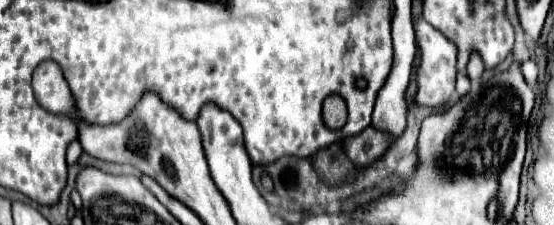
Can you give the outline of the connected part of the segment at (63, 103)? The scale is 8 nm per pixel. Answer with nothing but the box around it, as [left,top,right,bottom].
[33,60,77,118]

